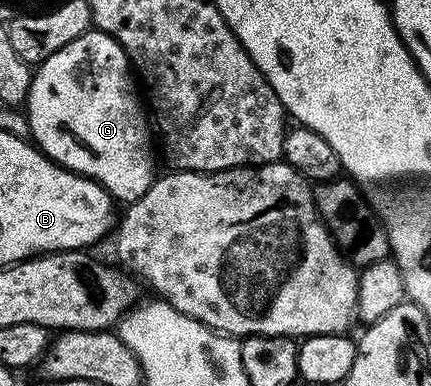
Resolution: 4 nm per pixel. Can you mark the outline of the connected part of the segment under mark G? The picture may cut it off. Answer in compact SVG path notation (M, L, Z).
M90 30L75 38L75 42L67 42L67 46L55 50L51 58L36 65L29 82L29 96L23 105L30 124L29 135L36 147L61 167L70 168L80 176L103 185L114 201L121 203L122 200L125 206L143 198L155 179L155 144L151 139L151 124L142 105L141 108L137 105L129 72L131 76L131 65L123 46L119 46L119 42L105 32Z

